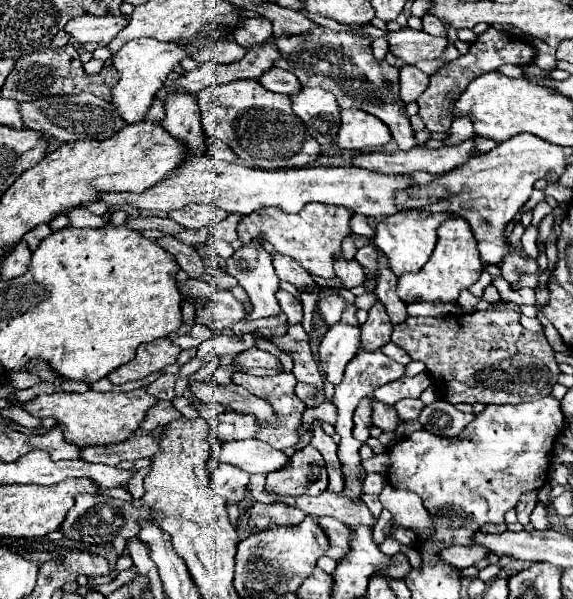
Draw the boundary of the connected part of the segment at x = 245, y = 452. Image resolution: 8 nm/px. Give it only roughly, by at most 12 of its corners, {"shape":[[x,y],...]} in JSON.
{"shape":[[257,438],[221,444],[216,462],[239,466],[249,474],[269,474],[289,458]]}

